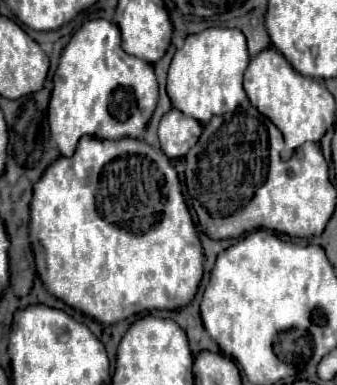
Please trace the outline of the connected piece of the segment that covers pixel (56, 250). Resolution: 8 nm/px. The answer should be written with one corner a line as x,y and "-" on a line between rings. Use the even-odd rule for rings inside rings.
81,137
73,157
59,157
57,161
53,161
45,169
43,177
33,185
29,237
33,243
33,251
35,251
37,273
39,273
41,281
45,283
47,291
51,295
55,295
57,299
61,299
63,303
67,303
69,307
73,307
81,313
87,313
101,323
117,323
117,321
123,321
135,313
151,311
151,309
181,309
195,297
199,281
203,277
203,247
201,247
201,241
197,237
197,229
193,225
189,209
185,205
177,169
171,165
171,161
165,157
165,153
153,149
149,143
135,139
135,137
123,137
117,141

